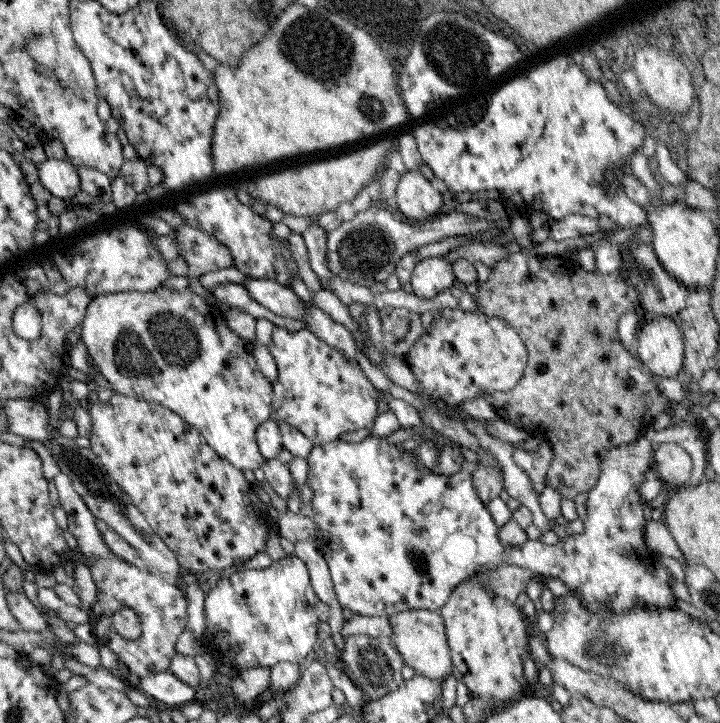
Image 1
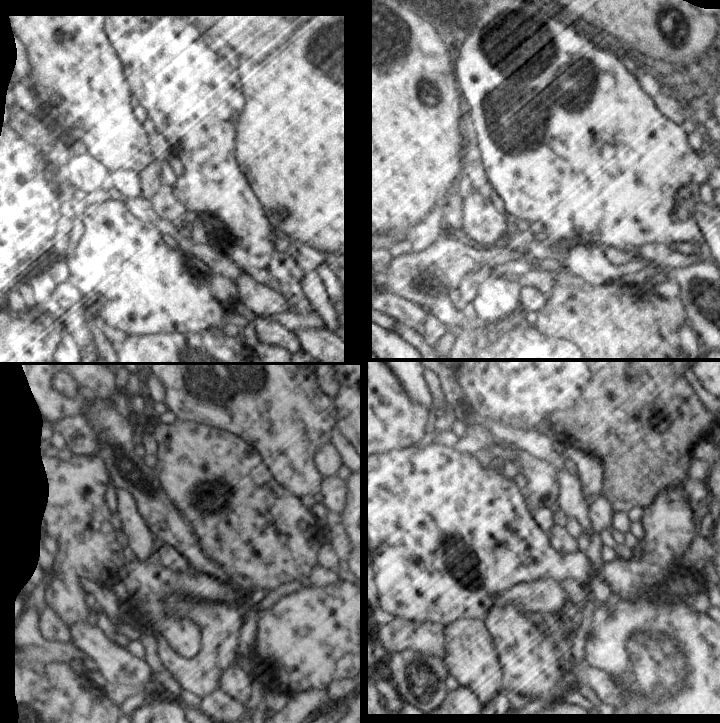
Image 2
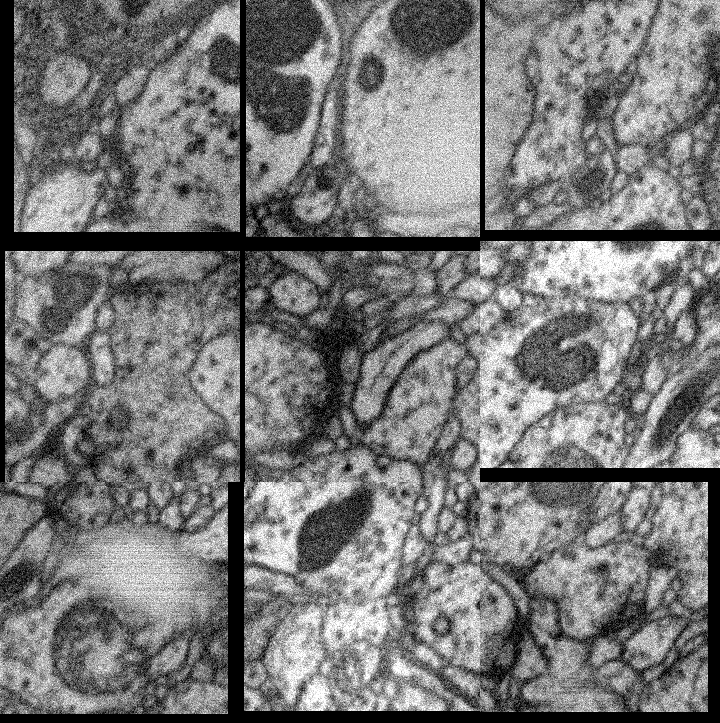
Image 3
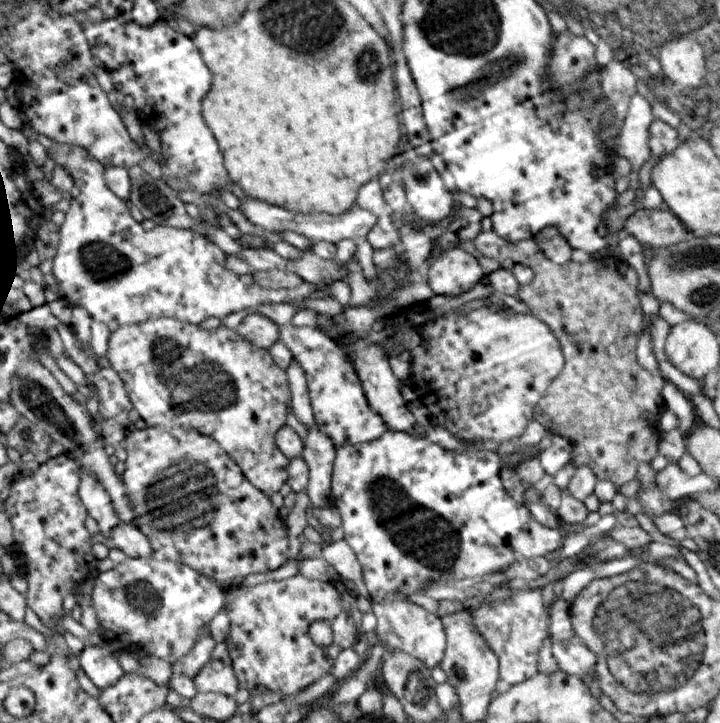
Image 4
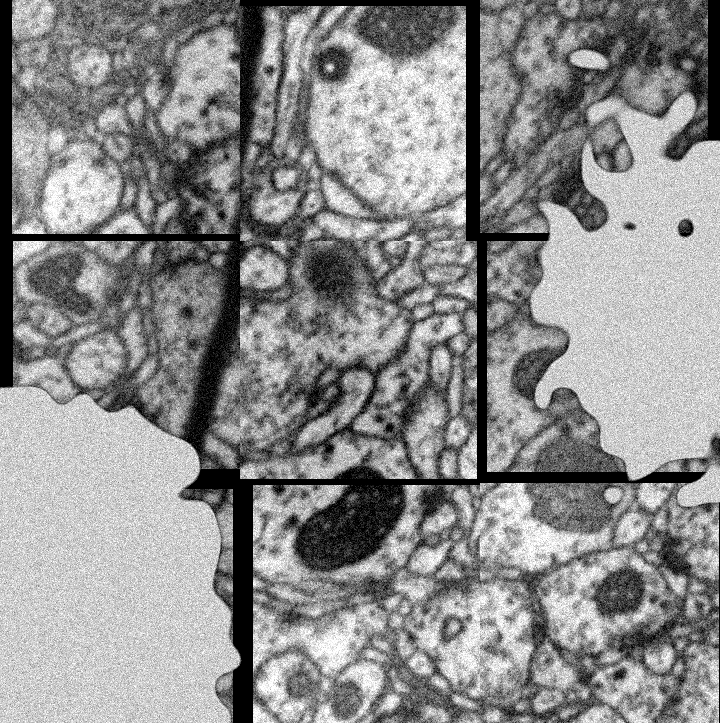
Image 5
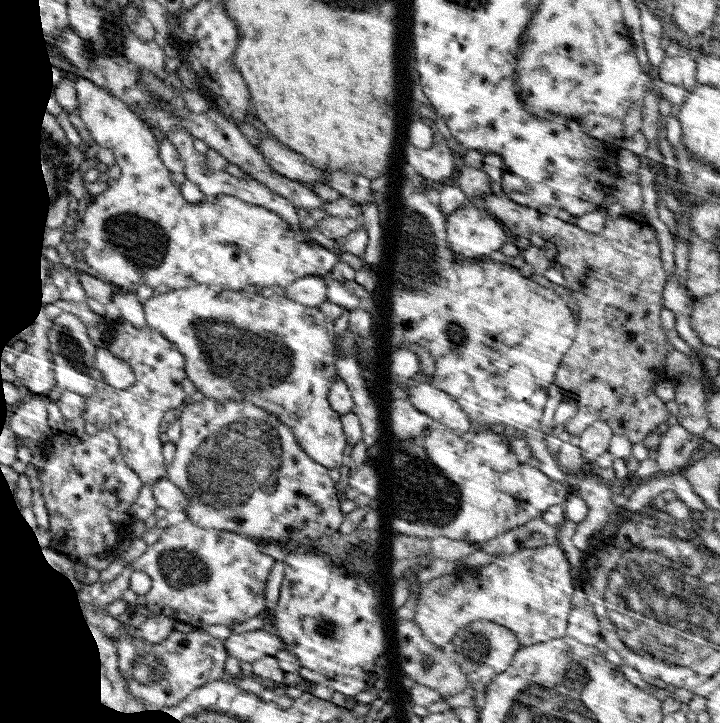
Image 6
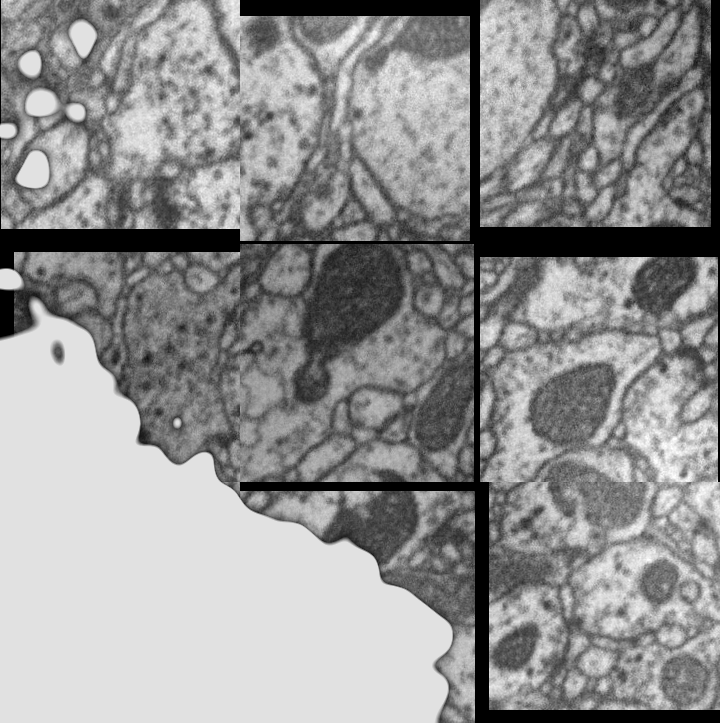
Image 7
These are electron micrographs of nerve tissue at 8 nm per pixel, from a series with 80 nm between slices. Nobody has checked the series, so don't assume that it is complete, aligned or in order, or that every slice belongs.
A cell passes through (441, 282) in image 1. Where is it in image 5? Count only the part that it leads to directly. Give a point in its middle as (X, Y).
(258, 270)

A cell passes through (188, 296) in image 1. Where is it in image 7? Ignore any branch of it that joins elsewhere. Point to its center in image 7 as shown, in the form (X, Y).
(559, 397)

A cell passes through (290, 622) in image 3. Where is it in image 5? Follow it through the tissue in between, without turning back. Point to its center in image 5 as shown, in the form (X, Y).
(285, 684)

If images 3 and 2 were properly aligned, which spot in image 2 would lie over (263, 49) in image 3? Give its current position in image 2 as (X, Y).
(531, 65)

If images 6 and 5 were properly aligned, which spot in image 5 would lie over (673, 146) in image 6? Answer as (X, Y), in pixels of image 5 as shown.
(131, 193)

